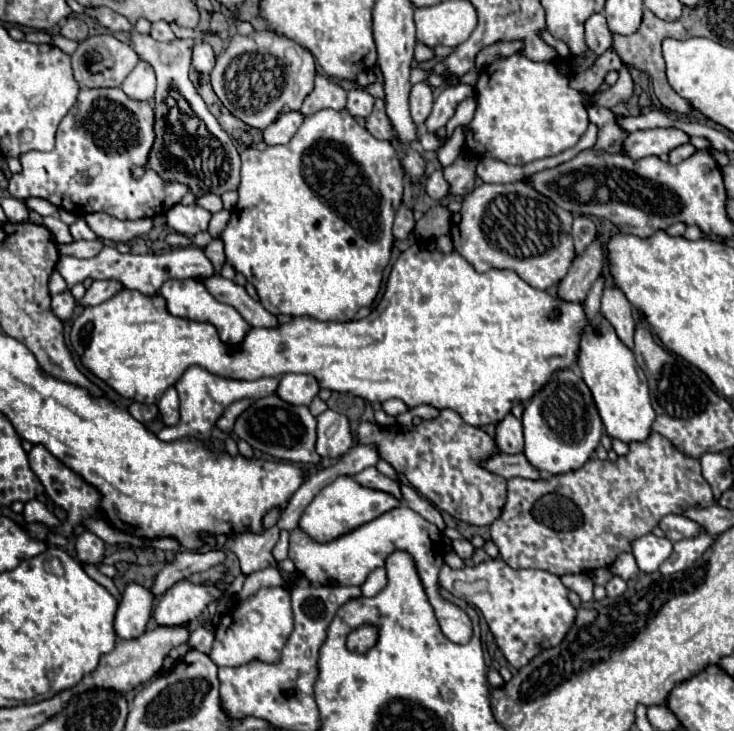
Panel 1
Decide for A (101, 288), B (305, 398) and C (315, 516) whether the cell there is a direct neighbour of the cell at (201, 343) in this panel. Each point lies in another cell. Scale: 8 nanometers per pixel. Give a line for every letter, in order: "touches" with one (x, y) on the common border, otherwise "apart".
A: touches (105, 300)
B: touches (303, 373)
C: apart

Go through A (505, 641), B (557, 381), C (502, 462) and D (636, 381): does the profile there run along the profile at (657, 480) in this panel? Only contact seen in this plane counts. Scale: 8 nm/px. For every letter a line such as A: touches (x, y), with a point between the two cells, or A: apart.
A: touches (527, 568)
B: touches (569, 471)
C: touches (525, 478)
D: touches (641, 441)

